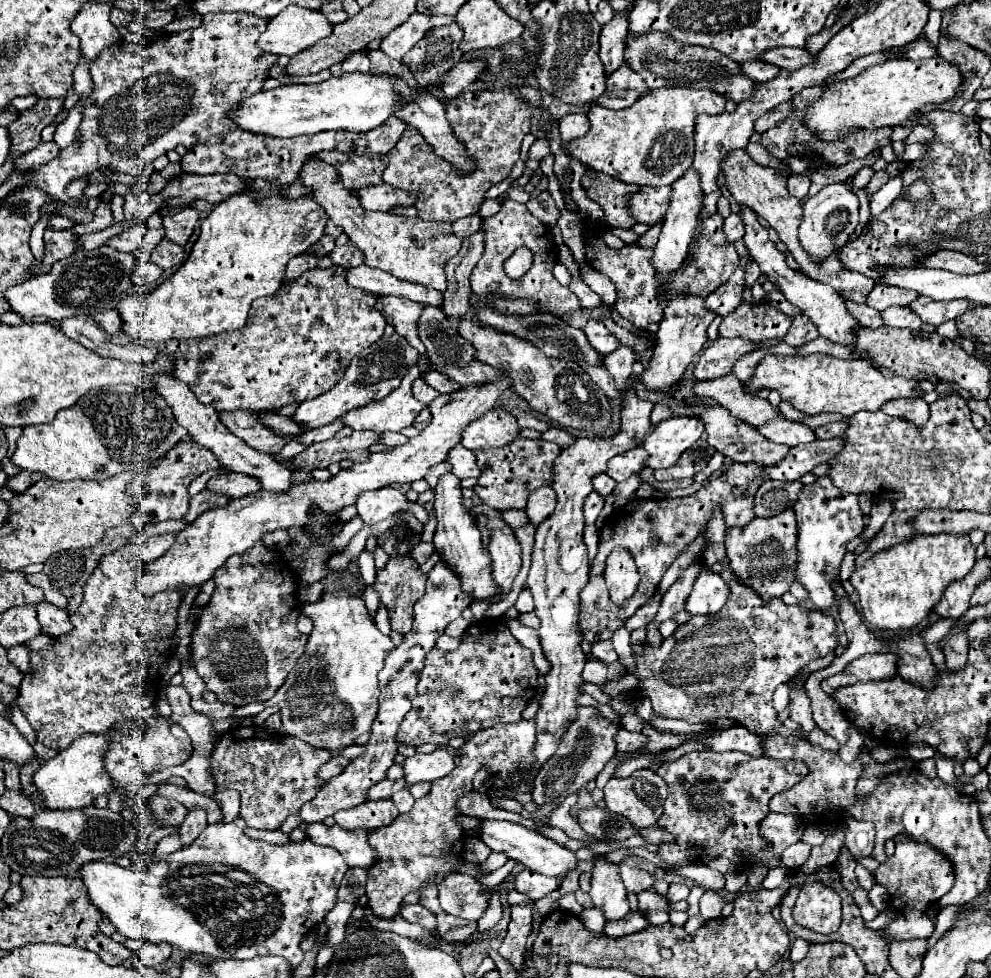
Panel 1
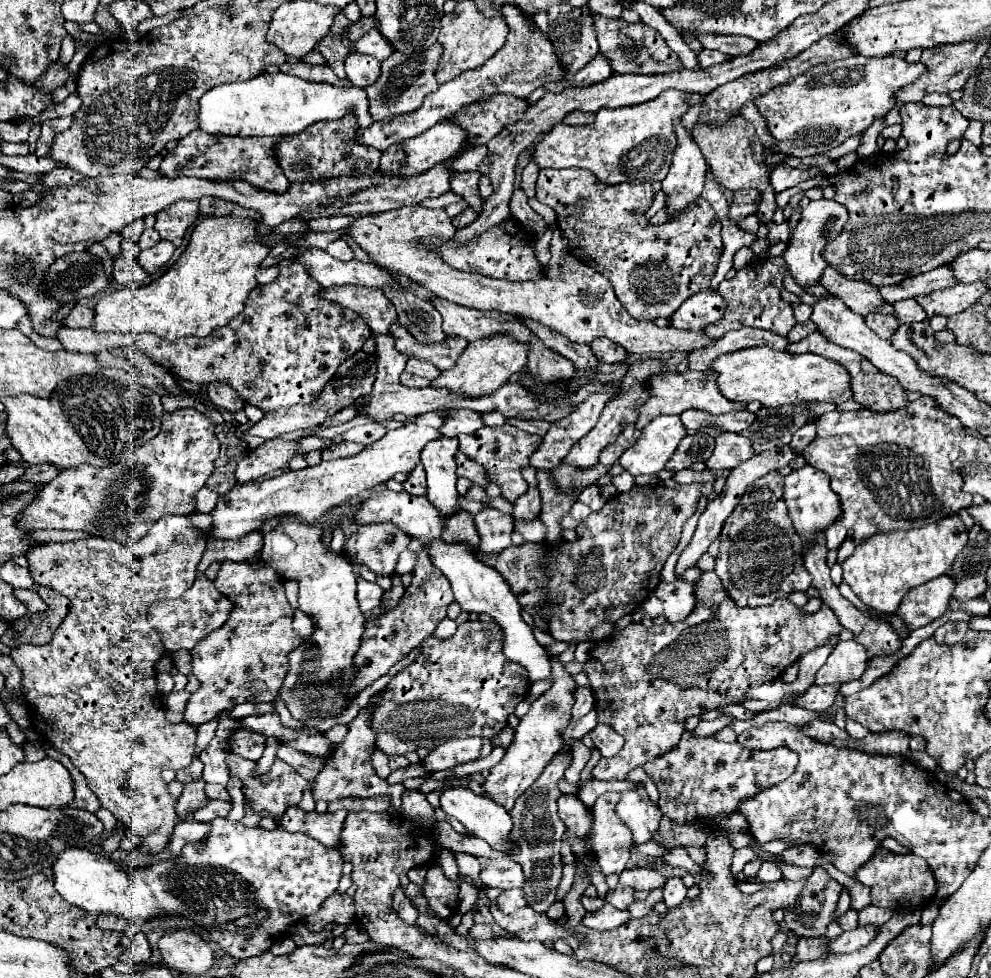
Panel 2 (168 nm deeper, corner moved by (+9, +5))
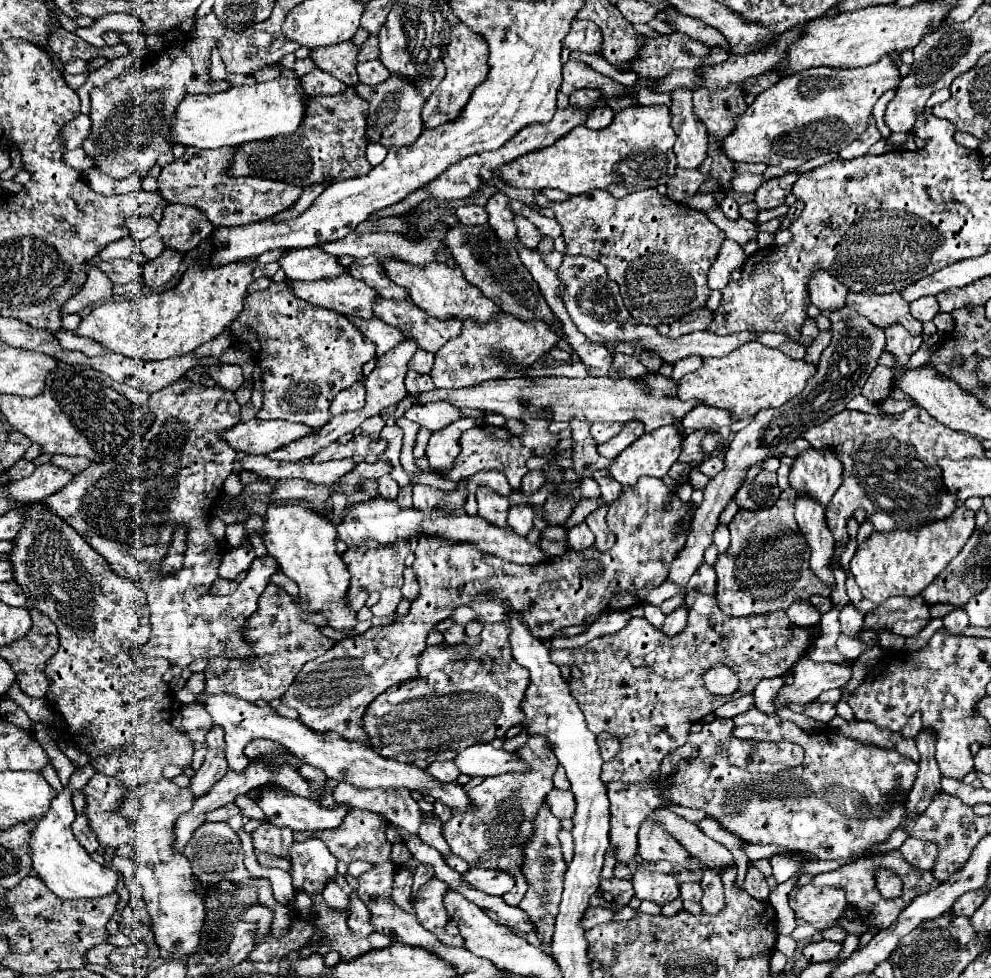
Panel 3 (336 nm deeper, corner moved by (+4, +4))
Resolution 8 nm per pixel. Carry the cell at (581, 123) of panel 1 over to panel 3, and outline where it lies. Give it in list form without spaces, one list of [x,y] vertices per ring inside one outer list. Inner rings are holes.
[[[596,107],[590,113],[586,125],[588,125],[588,129],[604,129],[604,127],[610,125],[612,117],[614,117],[614,111],[610,107]]]

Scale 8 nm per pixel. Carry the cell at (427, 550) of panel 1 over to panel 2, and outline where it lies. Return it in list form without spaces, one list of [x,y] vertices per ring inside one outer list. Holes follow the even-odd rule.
[[[403,550],[403,552],[401,552],[401,556],[399,556],[399,562],[397,562],[395,574],[399,574],[399,576],[409,574],[409,572],[413,570],[413,566],[415,566],[415,560],[417,560],[415,552],[411,552],[411,550]]]

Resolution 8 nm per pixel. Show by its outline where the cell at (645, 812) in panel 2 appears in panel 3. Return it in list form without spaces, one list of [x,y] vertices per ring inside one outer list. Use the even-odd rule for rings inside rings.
[[[646,817],[642,821],[638,831],[638,843],[640,843],[638,855],[644,861],[666,859],[688,867],[688,851],[656,819]]]

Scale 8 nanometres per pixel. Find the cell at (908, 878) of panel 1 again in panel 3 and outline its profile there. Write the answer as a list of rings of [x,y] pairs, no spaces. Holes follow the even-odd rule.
[[[888,851],[888,853],[878,853],[878,855],[860,857],[860,859],[852,861],[850,865],[844,865],[844,867],[836,869],[836,871],[830,871],[830,873],[818,873],[818,875],[814,875],[814,879],[812,879],[812,885],[816,885],[816,887],[828,885],[828,887],[840,887],[840,889],[844,889],[848,903],[856,905],[856,907],[860,909],[860,915],[862,915],[870,925],[876,925],[876,927],[884,929],[884,927],[888,927],[888,925],[898,917],[898,913],[900,913],[918,893],[926,893],[926,891],[930,891],[930,889],[934,887],[934,879],[932,879],[932,883],[930,883],[930,879],[922,879],[922,877],[916,881],[916,879],[910,877],[912,873],[916,873],[916,869],[904,861],[904,857],[900,855],[900,851]],[[880,869],[888,869],[888,871],[892,871],[892,873],[896,873],[898,877],[904,879],[904,887],[902,887],[902,895],[900,895],[900,897],[896,897],[896,899],[884,899],[884,897],[880,895],[880,891],[876,889],[876,871],[880,871]]]

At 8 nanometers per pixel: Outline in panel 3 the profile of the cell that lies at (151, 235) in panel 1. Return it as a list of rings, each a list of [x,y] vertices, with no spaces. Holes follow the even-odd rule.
[[[154,233],[154,235],[146,237],[144,241],[140,241],[138,249],[146,259],[156,259],[160,255],[160,251],[164,251],[164,243],[160,239],[160,233]]]

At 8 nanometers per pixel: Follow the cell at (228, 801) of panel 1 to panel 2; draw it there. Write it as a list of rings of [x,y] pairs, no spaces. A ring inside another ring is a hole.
[[[215,736],[209,746],[199,754],[199,760],[205,764],[203,778],[205,782],[217,782],[217,784],[227,784],[229,780],[229,768],[225,764],[227,752],[231,752],[231,746],[225,738]]]

